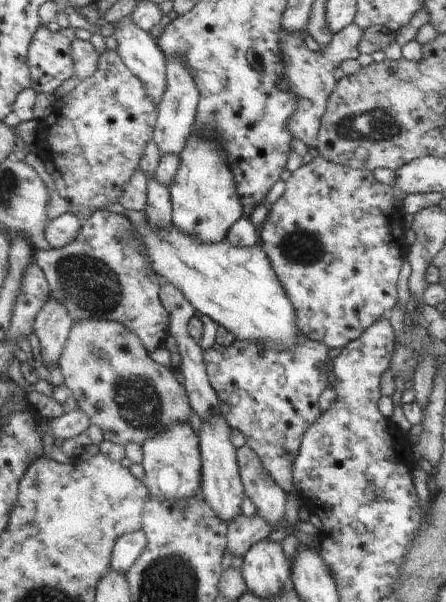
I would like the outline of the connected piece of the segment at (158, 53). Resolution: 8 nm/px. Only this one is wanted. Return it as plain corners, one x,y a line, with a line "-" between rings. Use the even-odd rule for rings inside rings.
129,18
115,22
114,26
113,36
118,40
118,53
142,80
159,108
168,87
166,54
147,32

